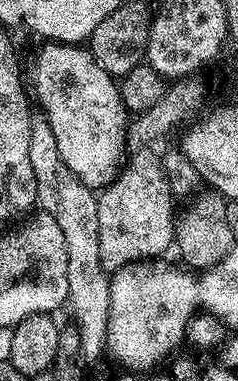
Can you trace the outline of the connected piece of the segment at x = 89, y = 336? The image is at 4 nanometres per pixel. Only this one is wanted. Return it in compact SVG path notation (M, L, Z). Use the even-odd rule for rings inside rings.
M45 114L31 117L28 136L28 161L32 163L32 176L36 176L37 205L56 220L64 235L68 251L67 279L69 296L67 305L76 323L74 329L80 336L81 359L86 363L98 361L108 350L107 332L110 324L111 290L109 271L100 263L99 210L95 191L87 188L64 164L56 135Z

